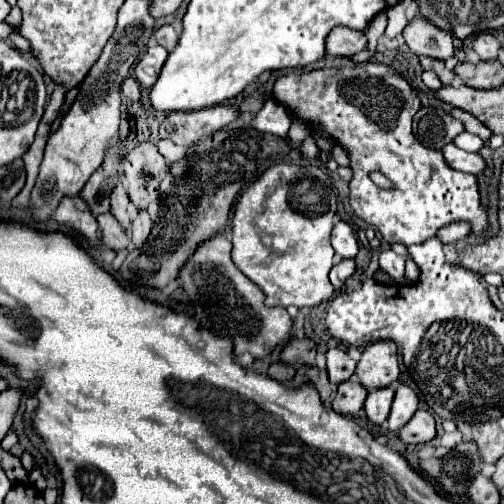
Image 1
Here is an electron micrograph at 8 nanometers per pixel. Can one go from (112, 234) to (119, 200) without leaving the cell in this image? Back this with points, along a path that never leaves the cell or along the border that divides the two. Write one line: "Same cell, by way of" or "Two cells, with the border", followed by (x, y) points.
Two cells, with the border (110, 212), (115, 216), (115, 219), (117, 219), (117, 221), (119, 221), (119, 223), (123, 226), (123, 229), (129, 231)

